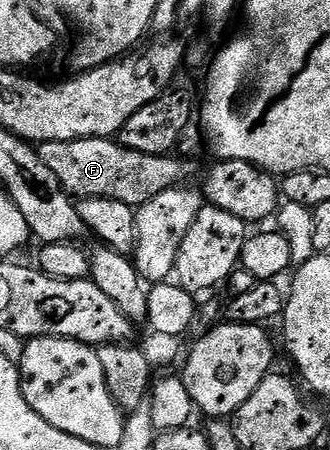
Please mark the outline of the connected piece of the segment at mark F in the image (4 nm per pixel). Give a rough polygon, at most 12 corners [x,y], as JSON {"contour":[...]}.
{"contour":[[112,138],[43,143],[70,196],[135,209],[180,184],[177,157]]}

